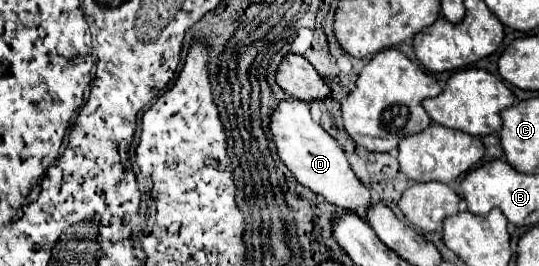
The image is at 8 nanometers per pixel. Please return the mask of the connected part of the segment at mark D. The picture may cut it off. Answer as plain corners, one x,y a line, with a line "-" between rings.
284,99
284,101
276,103
276,107
270,113
268,133
272,135
278,159
292,171
292,175
298,183
312,189
314,193
324,195
324,199
336,207
360,211
370,205
370,201
372,201
370,193
360,183
360,179
354,175
354,171
350,169
344,151
320,127
320,123
316,123
312,119
310,109
304,105
304,101

